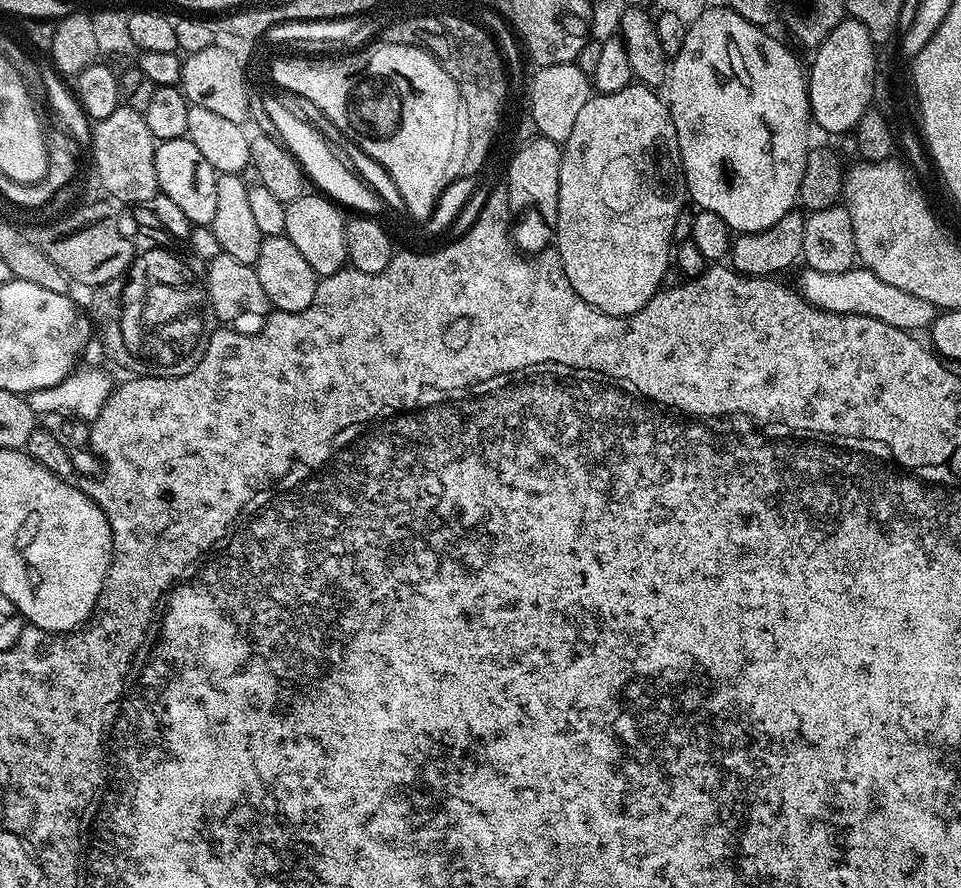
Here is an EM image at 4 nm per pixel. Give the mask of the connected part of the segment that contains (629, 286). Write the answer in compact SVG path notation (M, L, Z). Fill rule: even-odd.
M639 82L626 86L626 90L618 90L618 94L593 94L588 97L586 106L574 121L574 130L570 130L570 138L565 140L560 154L560 177L558 178L558 218L556 219L556 235L554 247L562 258L562 266L566 270L566 278L570 278L570 286L590 306L594 306L607 316L632 316L650 298L661 291L663 274L670 267L670 257L674 252L672 235L674 222L678 222L678 214L686 208L686 185L684 183L684 167L678 146L678 134L674 130L672 116L668 113L668 105L659 91L653 90Z

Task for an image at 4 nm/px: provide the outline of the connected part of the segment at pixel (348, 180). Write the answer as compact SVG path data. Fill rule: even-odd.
M269 94L264 100L264 112L272 123L271 131L275 133L281 144L294 154L294 158L304 167L305 177L317 184L319 191L327 196L329 200L345 209L357 208L360 214L376 214L381 211L382 205L379 198L375 196L372 189L352 171L351 167L334 151L331 144L314 126L302 122L302 118L294 118L290 110L282 107L275 95ZM345 204L345 205L344 205ZM348 207L348 208L347 208Z

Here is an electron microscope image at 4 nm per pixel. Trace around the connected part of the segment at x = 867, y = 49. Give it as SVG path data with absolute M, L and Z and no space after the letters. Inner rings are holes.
M845 18L830 30L830 34L815 49L812 68L807 69L808 105L815 127L824 132L848 132L855 129L858 118L873 103L872 89L875 78L877 45L870 38L870 30L862 22Z

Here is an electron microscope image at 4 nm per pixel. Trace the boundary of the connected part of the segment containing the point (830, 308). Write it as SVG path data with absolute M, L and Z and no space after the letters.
M853 266L845 272L827 272L801 267L800 277L795 287L798 295L807 304L820 308L823 312L837 312L843 316L869 316L878 318L878 322L886 322L886 326L894 326L903 332L919 333L919 328L931 329L937 318L938 309L922 298L914 298L914 294L906 294L906 290L898 290L898 286L890 286L890 282L882 282L878 274L874 274L863 266Z

